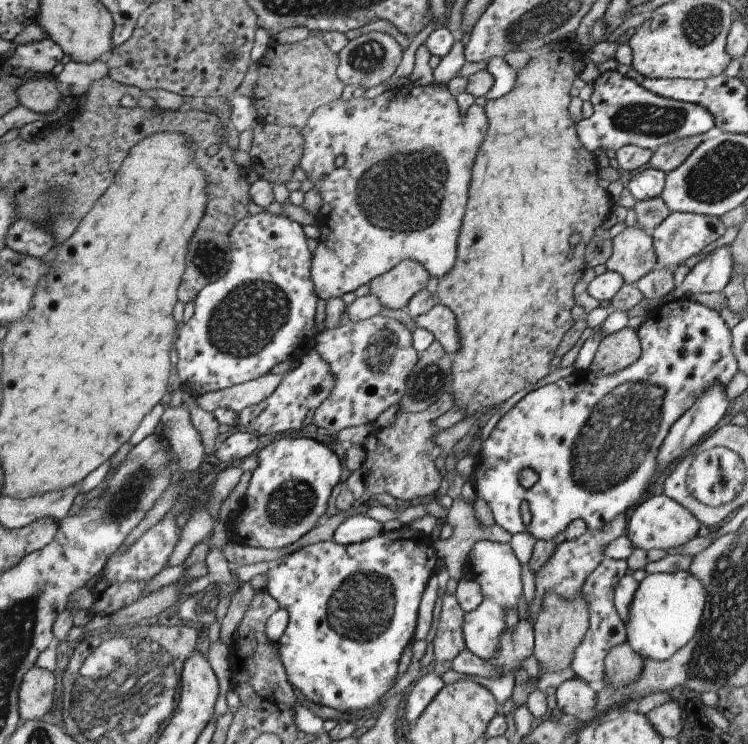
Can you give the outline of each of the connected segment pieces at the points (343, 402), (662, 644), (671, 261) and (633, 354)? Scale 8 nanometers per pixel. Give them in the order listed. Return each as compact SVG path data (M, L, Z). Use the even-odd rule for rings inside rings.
M379 314L334 329L320 328L313 338L313 349L329 365L336 384L315 409L311 423L333 432L347 426L375 424L381 412L400 402L405 379L419 358L410 332L397 320Z
M689 571L646 574L637 583L627 611L625 642L642 660L664 661L693 638L705 603L704 586Z
M669 213L653 230L652 245L655 251L658 268L669 268L671 271L689 256L699 254L702 248L717 240L725 231L724 224L714 216L693 213Z
M623 328L603 337L587 370L594 377L607 376L626 369L640 355L640 340L635 330Z

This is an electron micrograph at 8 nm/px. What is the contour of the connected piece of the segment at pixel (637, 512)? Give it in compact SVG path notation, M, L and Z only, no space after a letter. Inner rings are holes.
M663 493L647 494L631 510L625 536L635 548L669 550L685 544L697 535L699 521L684 506Z

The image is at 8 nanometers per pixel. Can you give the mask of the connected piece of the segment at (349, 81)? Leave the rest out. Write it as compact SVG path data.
M370 31L357 38L348 40L347 44L341 48L338 52L336 75L344 85L351 85L366 90L389 79L389 76L395 72L403 51L388 33Z

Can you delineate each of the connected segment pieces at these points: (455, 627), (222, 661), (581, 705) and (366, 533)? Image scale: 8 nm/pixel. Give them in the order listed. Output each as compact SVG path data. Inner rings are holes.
M453 593L443 595L437 628L431 641L433 661L452 661L461 649L465 649L460 629L464 613Z
M218 640L209 644L207 663L217 678L217 698L213 704L213 716L221 716L226 710L226 694L230 690L230 667L228 665L228 648Z
M577 677L561 682L555 689L555 714L587 717L596 705L597 693Z
M351 516L334 530L331 541L347 546L376 537L381 532L383 532L382 523L369 524L365 516Z

